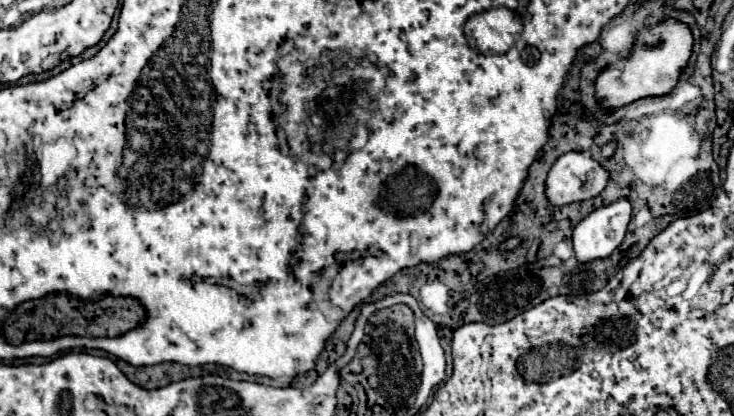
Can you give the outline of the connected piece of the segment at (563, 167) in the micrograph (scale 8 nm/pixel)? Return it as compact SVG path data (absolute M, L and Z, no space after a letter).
M567 152L557 158L545 180L545 196L553 206L597 196L609 180L609 174L593 158L581 152Z

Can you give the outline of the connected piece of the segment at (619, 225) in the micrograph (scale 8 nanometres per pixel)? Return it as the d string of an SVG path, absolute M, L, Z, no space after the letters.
M619 198L585 216L573 230L573 248L579 262L591 262L609 256L623 240L629 220L631 202Z

